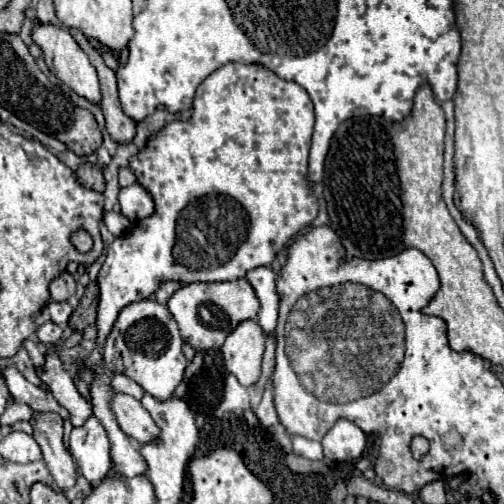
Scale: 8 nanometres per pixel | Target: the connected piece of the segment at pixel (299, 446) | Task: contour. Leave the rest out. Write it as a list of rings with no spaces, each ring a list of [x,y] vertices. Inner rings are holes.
[[[294,436],[292,438],[292,446],[294,446],[294,452],[308,458],[308,460],[322,460],[324,458],[324,450],[322,450],[322,444],[316,442],[316,440],[308,440],[308,438],[302,438],[302,436]]]

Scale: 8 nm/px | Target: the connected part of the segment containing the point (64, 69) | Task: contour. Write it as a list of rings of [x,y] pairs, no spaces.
[[[36,24],[32,38],[42,48],[44,58],[46,58],[46,66],[50,68],[50,72],[54,76],[58,76],[66,86],[70,86],[78,96],[86,98],[92,104],[100,104],[102,92],[100,92],[100,82],[98,82],[96,70],[88,62],[88,56],[82,52],[82,48],[76,44],[76,40],[70,36],[70,32],[66,28],[58,28],[52,24]]]

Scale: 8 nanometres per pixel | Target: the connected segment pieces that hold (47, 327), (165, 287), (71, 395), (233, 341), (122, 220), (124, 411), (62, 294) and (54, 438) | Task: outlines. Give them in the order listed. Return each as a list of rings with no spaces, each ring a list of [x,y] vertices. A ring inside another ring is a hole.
[[[48,320],[48,322],[44,322],[42,326],[38,326],[38,340],[42,342],[42,344],[52,344],[52,342],[58,342],[60,340],[60,336],[62,336],[62,328],[58,326],[58,324],[54,324],[52,320]]]
[[[164,282],[164,284],[160,284],[160,288],[156,290],[156,300],[158,300],[160,304],[166,304],[168,298],[170,298],[178,288],[180,288],[178,282]]]
[[[48,350],[46,366],[44,370],[38,370],[38,376],[46,384],[46,388],[52,392],[56,402],[70,412],[74,428],[82,426],[90,418],[92,404],[84,400],[84,396],[80,396],[80,392],[76,390],[72,382],[72,376],[64,370],[64,364],[60,362],[54,350]]]
[[[256,320],[240,324],[220,348],[224,366],[242,386],[252,386],[260,378],[260,362],[264,354],[264,332]]]
[[[106,212],[104,214],[104,224],[114,236],[124,236],[132,228],[130,220],[120,212]]]
[[[116,394],[112,398],[112,410],[118,418],[120,428],[130,438],[134,438],[140,444],[158,442],[160,428],[156,426],[152,416],[144,410],[144,406],[136,398],[126,396],[126,394]]]
[[[66,270],[60,272],[52,282],[50,282],[50,296],[54,302],[64,302],[70,300],[76,292],[76,282],[72,278],[72,274],[68,274]]]
[[[34,412],[30,420],[34,428],[34,440],[40,444],[44,452],[44,462],[54,478],[54,484],[60,490],[68,490],[76,484],[78,468],[72,460],[70,452],[62,444],[62,418],[56,412],[40,414]]]

